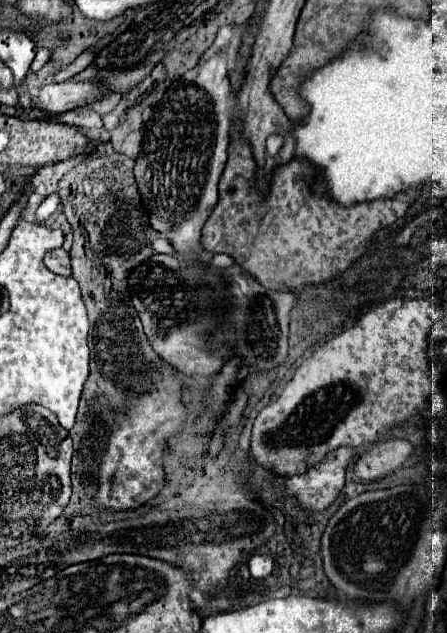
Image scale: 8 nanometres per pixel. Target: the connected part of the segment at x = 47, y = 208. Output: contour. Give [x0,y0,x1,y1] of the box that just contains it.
[37,192,61,222]

